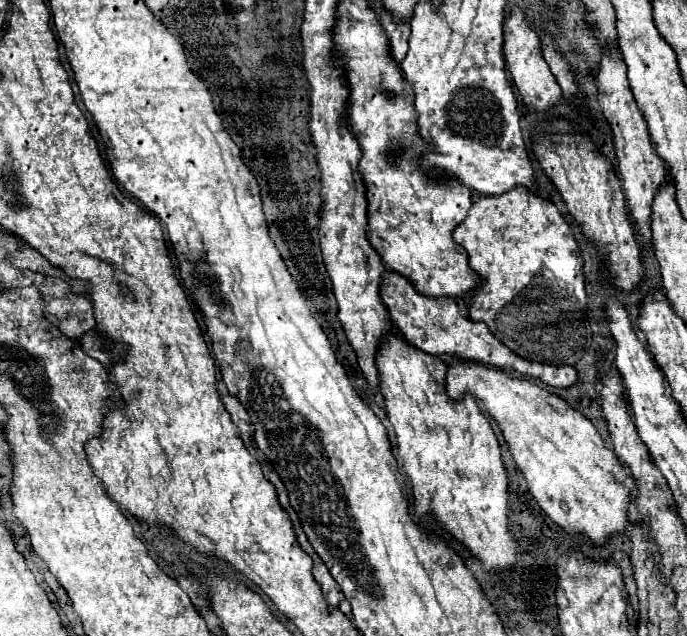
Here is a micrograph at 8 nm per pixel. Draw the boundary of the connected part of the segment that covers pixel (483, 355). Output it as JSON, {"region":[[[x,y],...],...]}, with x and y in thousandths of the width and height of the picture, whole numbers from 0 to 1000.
{"region":[[[559,428],[556,450],[553,450],[553,469],[559,481],[565,484],[565,497],[571,509],[582,519],[582,525],[591,531],[594,541],[603,547],[632,557],[632,560],[667,560],[675,566],[693,566],[707,575],[722,575],[731,582],[751,582],[757,588],[783,594],[801,607],[827,610],[838,601],[838,582],[833,575],[798,575],[786,569],[769,569],[757,563],[754,557],[745,557],[734,541],[728,541],[713,519],[705,509],[693,509],[681,500],[681,481],[672,469],[623,469],[603,456],[603,450],[576,428]]]}

